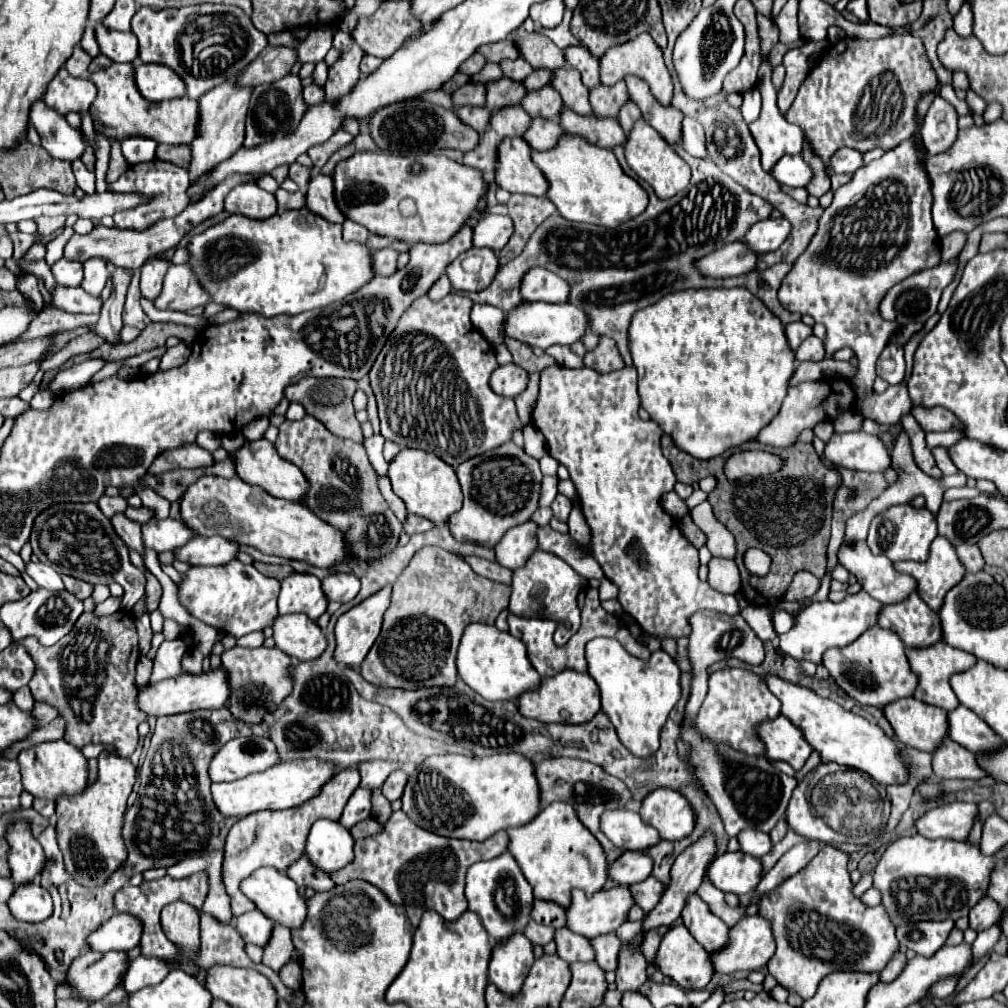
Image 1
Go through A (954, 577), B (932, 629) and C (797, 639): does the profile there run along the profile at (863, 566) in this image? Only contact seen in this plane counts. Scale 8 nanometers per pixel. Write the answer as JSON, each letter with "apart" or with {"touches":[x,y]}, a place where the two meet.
{"A":{"touches":[906,574]},"B":{"touches":[900,601]},"C":{"touches":[871,596]}}

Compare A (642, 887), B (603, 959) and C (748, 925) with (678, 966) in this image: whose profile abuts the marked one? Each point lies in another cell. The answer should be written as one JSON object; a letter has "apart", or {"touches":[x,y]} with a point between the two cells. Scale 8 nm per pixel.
{"A":"apart","B":"apart","C":{"touches":[712,963]}}

